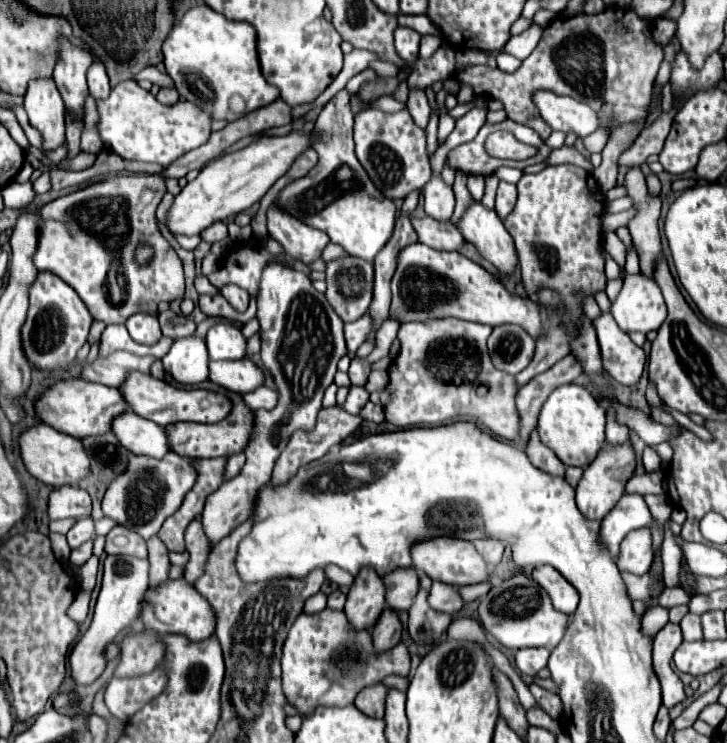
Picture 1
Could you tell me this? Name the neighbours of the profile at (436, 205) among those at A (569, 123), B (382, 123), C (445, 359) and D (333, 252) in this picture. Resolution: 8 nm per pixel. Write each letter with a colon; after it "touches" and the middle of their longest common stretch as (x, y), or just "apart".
A: apart
B: touches (426, 183)
C: apart
D: apart

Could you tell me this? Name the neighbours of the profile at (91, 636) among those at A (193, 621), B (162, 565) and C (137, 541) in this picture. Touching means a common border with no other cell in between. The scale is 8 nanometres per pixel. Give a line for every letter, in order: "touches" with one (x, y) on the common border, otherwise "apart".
A: touches (142, 601)
B: touches (148, 571)
C: touches (128, 555)

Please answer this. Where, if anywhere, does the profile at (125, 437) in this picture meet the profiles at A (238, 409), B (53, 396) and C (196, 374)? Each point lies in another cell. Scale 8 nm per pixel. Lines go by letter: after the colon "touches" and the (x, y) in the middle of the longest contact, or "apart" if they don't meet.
A: touches (166, 438)
B: touches (115, 416)
C: apart

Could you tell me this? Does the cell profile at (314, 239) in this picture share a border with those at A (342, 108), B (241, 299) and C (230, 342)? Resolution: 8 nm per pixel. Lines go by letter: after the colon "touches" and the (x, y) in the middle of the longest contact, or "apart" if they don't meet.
A: touches (302, 221)
B: apart
C: apart

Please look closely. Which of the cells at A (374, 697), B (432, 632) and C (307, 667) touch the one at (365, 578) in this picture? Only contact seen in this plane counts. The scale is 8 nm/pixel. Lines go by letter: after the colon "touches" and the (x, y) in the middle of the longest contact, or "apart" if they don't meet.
A: apart
B: apart
C: touches (352, 625)

